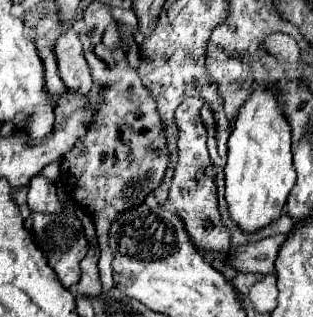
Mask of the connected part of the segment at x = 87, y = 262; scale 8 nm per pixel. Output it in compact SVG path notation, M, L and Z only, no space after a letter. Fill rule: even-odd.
M91 243L85 259L81 261L81 277L79 277L79 283L77 283L77 293L83 293L83 295L101 293L97 261L99 261L99 249L97 249L95 243Z

